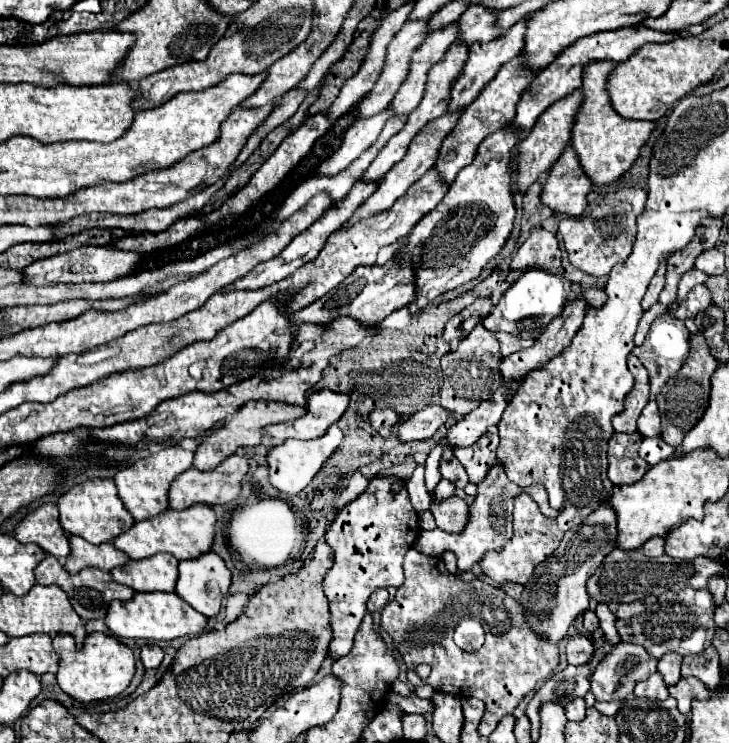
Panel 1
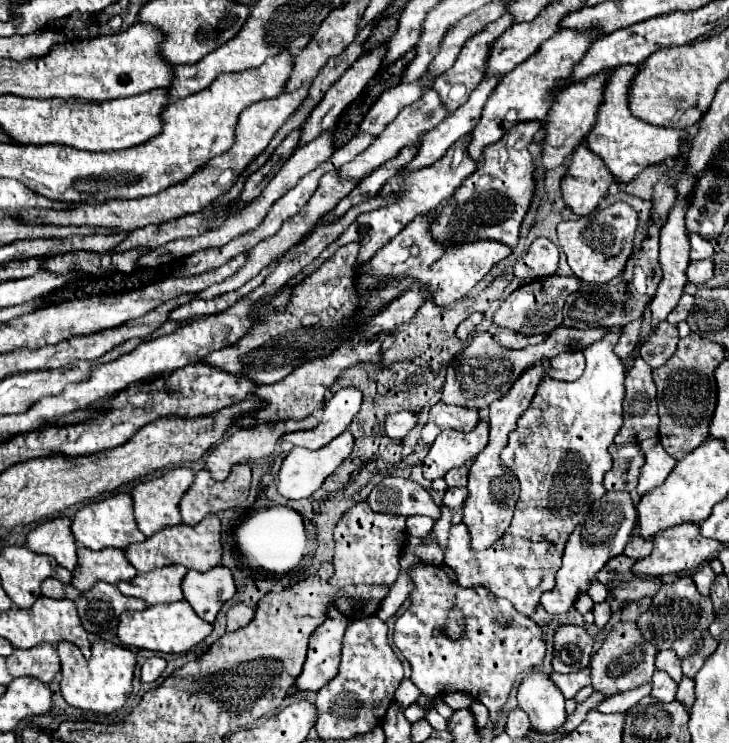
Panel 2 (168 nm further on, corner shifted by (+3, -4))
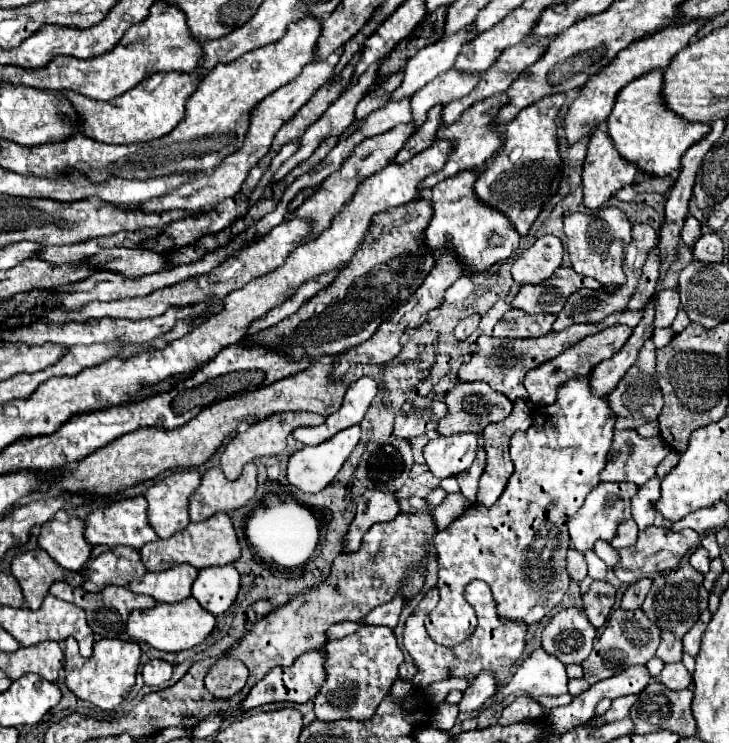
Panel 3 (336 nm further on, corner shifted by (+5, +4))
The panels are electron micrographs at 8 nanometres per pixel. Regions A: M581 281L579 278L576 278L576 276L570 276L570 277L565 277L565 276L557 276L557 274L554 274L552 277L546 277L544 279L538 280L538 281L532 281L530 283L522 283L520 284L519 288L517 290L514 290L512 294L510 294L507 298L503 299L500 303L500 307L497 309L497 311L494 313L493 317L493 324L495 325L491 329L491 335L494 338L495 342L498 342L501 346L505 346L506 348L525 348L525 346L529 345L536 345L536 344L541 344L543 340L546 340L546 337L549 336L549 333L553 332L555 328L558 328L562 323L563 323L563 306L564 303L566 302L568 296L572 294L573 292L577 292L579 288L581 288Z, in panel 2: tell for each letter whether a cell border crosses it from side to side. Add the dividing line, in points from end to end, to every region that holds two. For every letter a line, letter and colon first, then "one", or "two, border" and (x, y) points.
A: two, border (495, 326), (509, 327), (524, 334), (548, 333)

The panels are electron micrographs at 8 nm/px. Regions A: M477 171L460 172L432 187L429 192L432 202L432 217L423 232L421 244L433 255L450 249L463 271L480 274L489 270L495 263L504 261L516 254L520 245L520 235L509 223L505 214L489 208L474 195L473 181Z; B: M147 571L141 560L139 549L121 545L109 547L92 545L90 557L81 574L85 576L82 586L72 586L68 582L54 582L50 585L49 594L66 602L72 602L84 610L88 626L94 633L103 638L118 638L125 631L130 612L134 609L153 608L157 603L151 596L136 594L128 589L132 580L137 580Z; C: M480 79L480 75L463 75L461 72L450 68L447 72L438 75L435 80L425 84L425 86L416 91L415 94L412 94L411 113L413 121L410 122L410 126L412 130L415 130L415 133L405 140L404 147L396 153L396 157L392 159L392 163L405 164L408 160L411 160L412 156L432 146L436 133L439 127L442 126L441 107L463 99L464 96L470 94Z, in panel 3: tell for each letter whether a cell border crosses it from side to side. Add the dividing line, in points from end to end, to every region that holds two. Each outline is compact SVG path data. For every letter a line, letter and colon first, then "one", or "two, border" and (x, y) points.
A: one
B: two, border (126, 586), (112, 584), (96, 592), (88, 591), (81, 587)
C: two, border (440, 107), (438, 105), (434, 106), (415, 130)

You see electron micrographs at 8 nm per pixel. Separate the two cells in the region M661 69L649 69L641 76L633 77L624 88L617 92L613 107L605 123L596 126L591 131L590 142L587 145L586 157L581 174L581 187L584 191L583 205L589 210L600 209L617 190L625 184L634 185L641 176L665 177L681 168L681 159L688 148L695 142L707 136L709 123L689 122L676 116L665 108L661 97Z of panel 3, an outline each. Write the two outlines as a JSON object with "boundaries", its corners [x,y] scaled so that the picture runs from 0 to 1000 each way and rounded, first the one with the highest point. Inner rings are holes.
{"boundaries":[[[[890,93],[890,97],[868,104],[861,113],[857,113],[856,118],[846,124],[840,148],[830,163],[830,171],[835,187],[841,191],[841,199],[856,215],[872,222],[883,237],[912,238],[926,229],[930,230],[934,226],[934,214],[944,199],[970,183],[974,176],[973,166],[945,164],[912,145],[907,131],[908,105],[907,93]]],[[[830,166],[818,170],[811,180],[797,234],[797,252],[801,257],[800,276],[815,284],[823,281],[857,248],[870,249],[878,242],[881,233],[872,222],[848,209],[848,203],[841,199],[840,188],[835,187]]]]}

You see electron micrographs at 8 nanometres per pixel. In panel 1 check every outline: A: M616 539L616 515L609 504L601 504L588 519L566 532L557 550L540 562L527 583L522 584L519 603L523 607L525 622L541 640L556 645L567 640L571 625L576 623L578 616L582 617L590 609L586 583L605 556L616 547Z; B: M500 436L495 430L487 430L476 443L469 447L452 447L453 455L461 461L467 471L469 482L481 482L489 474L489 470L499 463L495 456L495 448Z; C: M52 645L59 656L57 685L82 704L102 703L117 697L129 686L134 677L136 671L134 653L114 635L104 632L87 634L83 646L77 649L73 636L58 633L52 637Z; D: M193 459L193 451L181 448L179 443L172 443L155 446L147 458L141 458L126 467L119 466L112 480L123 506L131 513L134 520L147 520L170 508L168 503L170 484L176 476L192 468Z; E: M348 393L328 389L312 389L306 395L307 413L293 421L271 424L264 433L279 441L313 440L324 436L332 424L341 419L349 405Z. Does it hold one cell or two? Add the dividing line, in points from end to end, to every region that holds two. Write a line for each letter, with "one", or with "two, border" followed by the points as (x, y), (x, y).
A: one
B: one
C: one
D: one
E: one

